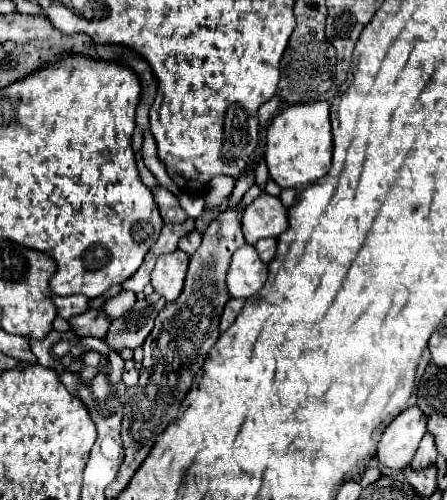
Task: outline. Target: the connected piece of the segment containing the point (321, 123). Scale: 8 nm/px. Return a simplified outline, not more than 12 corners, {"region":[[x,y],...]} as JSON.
{"region":[[328,102],[272,118],[264,162],[280,188],[302,188],[332,164]]}

